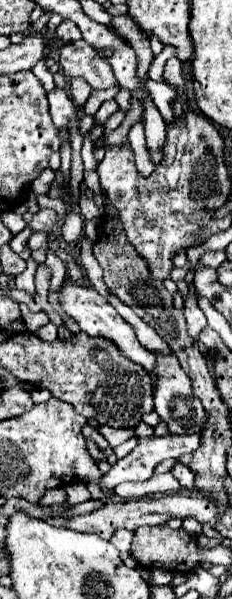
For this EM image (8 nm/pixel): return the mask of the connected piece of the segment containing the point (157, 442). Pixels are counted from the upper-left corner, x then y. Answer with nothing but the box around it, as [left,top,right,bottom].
[102,434,200,490]

